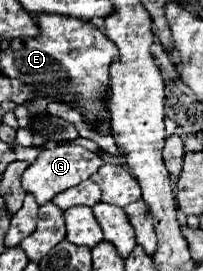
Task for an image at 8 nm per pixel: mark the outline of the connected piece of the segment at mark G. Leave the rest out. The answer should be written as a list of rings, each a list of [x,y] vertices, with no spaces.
[[[53,143],[47,145],[39,157],[25,169],[23,173],[23,189],[27,193],[33,193],[39,205],[45,205],[47,201],[51,201],[57,193],[79,185],[81,181],[89,179],[93,173],[97,173],[97,169],[103,165],[103,159],[99,155],[95,155],[93,151],[79,147],[75,143]]]

